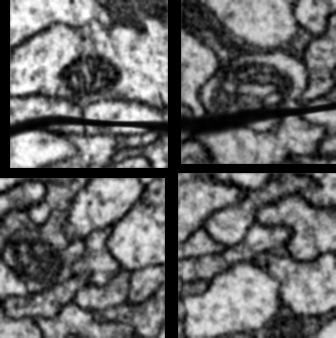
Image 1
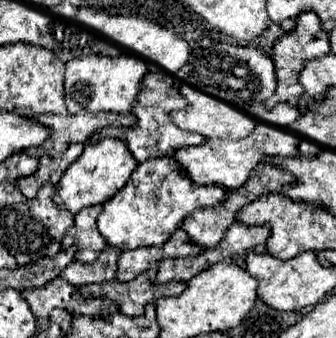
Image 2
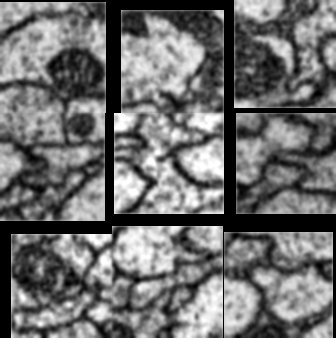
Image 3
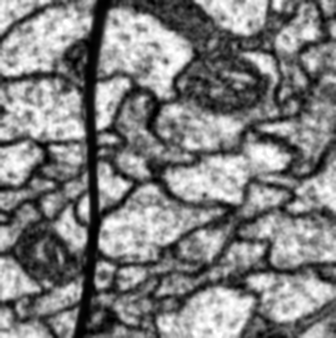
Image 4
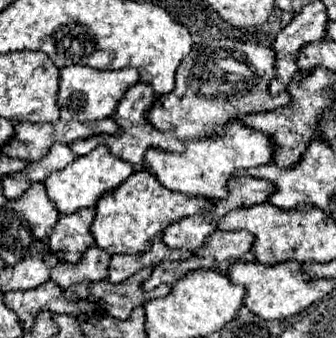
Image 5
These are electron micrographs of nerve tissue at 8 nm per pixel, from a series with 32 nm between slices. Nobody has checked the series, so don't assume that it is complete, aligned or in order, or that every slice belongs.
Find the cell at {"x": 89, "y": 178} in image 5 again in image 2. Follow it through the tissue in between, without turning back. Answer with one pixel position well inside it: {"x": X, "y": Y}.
{"x": 103, "y": 170}

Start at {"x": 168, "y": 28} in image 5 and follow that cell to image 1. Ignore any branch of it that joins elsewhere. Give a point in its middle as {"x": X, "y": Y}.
{"x": 90, "y": 65}

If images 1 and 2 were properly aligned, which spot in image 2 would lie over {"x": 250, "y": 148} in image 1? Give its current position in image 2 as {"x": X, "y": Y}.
{"x": 234, "y": 159}

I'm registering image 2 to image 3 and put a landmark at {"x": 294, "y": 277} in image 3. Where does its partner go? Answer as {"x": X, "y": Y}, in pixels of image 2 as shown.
{"x": 288, "y": 265}

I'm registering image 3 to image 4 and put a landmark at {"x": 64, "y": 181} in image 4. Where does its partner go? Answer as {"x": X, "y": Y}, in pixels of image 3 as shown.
{"x": 43, "y": 186}

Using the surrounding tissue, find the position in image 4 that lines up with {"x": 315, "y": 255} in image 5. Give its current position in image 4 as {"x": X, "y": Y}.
{"x": 328, "y": 257}

